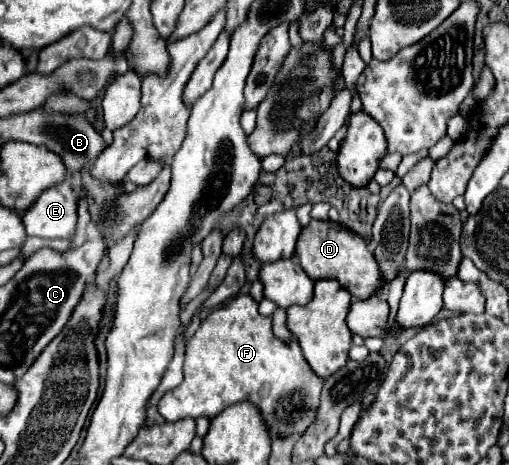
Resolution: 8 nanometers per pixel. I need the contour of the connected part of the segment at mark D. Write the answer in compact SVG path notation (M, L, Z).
M312 219L298 237L296 257L312 281L336 279L356 299L370 297L378 291L380 269L378 269L372 253L366 249L366 241L342 223L332 223L330 219L324 219L324 221Z

